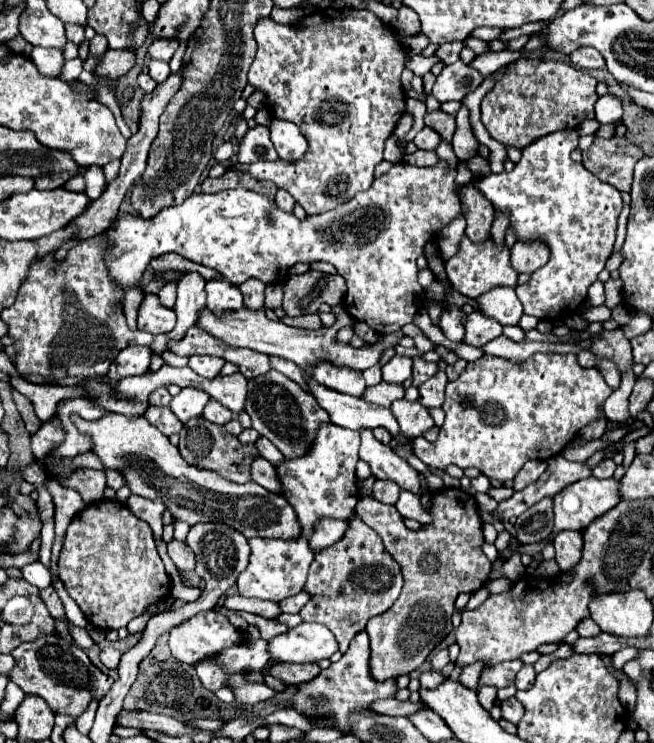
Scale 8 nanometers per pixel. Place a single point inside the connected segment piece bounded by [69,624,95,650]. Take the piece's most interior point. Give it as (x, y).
(80, 635)

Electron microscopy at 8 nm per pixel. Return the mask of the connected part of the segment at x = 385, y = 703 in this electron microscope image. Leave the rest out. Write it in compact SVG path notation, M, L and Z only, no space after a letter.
M387 698L387 700L375 700L371 704L371 710L377 714L387 714L387 716L405 716L405 714L411 714L411 710L421 710L425 708L421 702L413 704L413 702L399 702L395 698Z

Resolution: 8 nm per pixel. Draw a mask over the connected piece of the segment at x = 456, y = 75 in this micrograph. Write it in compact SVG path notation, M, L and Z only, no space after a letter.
M457 60L457 62L445 66L441 70L441 74L437 76L435 86L433 86L433 96L439 102L449 102L449 100L461 102L481 82L483 82L483 76L475 68Z

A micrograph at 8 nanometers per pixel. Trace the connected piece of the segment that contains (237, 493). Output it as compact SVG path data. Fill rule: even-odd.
M109 412L107 418L101 418L99 422L83 422L81 418L75 418L75 426L91 434L95 454L101 458L107 470L119 470L125 474L127 486L133 494L151 500L161 498L175 518L183 518L191 526L197 522L225 522L227 526L239 530L245 538L259 536L293 540L301 536L297 514L283 496L271 494L255 482L229 482L217 472L189 464L179 454L177 446L173 446L169 438L145 418L129 420L121 414Z

